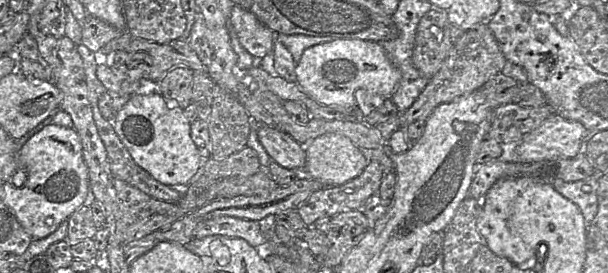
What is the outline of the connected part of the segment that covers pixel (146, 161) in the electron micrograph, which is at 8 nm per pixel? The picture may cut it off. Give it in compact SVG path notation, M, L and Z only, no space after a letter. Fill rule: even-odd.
M133 94L113 118L114 129L137 165L147 171L158 182L173 186L187 185L204 165L190 133L190 122L178 105L167 101L162 94Z

